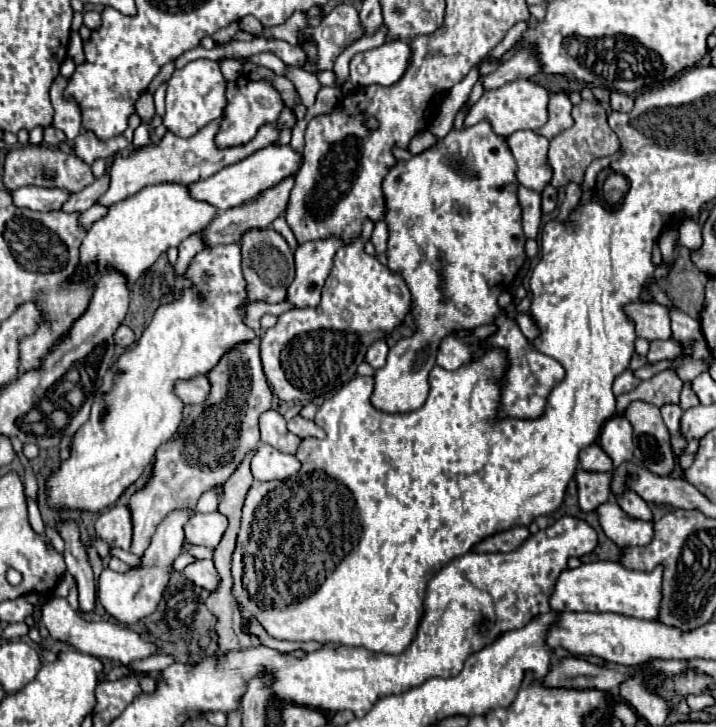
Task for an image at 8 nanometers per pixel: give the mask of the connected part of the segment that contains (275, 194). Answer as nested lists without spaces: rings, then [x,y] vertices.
[[[294,175],[282,179],[282,183],[274,185],[270,191],[264,191],[256,201],[240,207],[228,209],[224,215],[218,213],[204,231],[204,239],[210,245],[220,243],[236,243],[240,235],[252,227],[264,229],[286,211],[290,189],[294,187]]]

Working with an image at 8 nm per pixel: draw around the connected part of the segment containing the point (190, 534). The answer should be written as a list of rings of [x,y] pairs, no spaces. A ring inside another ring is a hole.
[[[214,511],[214,513],[194,513],[186,525],[184,525],[184,533],[186,533],[186,541],[192,545],[204,545],[214,549],[220,541],[220,537],[224,535],[228,527],[228,521],[222,513]]]

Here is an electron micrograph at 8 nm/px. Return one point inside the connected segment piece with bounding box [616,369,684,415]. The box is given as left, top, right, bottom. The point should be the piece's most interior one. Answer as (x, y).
(665, 387)

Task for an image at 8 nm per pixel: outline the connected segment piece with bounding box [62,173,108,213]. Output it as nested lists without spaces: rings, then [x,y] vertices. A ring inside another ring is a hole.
[[[108,173],[100,179],[96,179],[90,187],[86,187],[78,193],[72,193],[68,197],[68,201],[62,205],[62,211],[64,213],[82,213],[82,211],[90,209],[106,189],[108,189]]]

